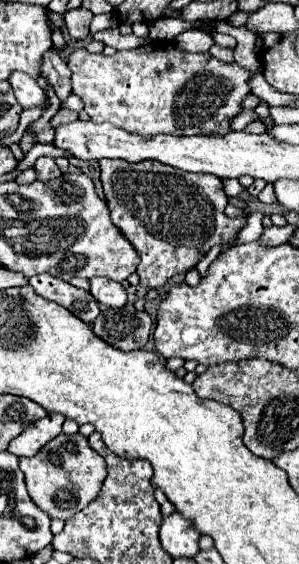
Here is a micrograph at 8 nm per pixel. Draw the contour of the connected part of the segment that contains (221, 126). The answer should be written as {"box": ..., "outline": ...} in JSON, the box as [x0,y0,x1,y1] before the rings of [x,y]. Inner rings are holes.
{"box":[67,42,251,136],"outline":[[[159,42],[159,44],[147,44],[135,50],[123,50],[123,52],[115,52],[113,56],[105,56],[105,54],[91,54],[85,48],[77,48],[69,54],[67,58],[69,70],[73,72],[73,94],[77,94],[83,104],[85,104],[85,112],[91,116],[93,122],[111,122],[117,128],[123,128],[127,132],[137,132],[139,136],[157,136],[157,134],[173,134],[173,136],[193,136],[193,134],[227,134],[229,132],[229,122],[241,112],[241,100],[251,92],[247,86],[247,78],[249,72],[245,68],[241,68],[239,64],[221,64],[217,58],[213,58],[209,52],[199,52],[199,54],[189,54],[189,52],[181,52],[177,50],[171,42]]]}

